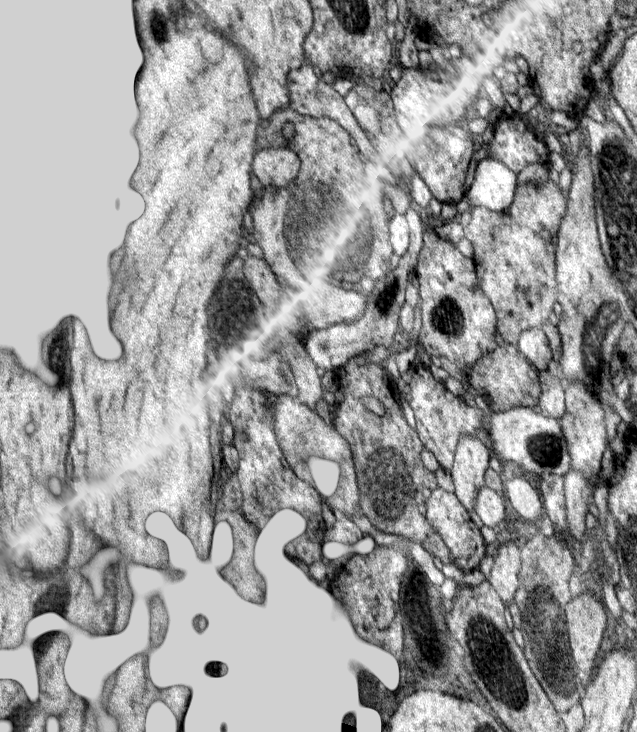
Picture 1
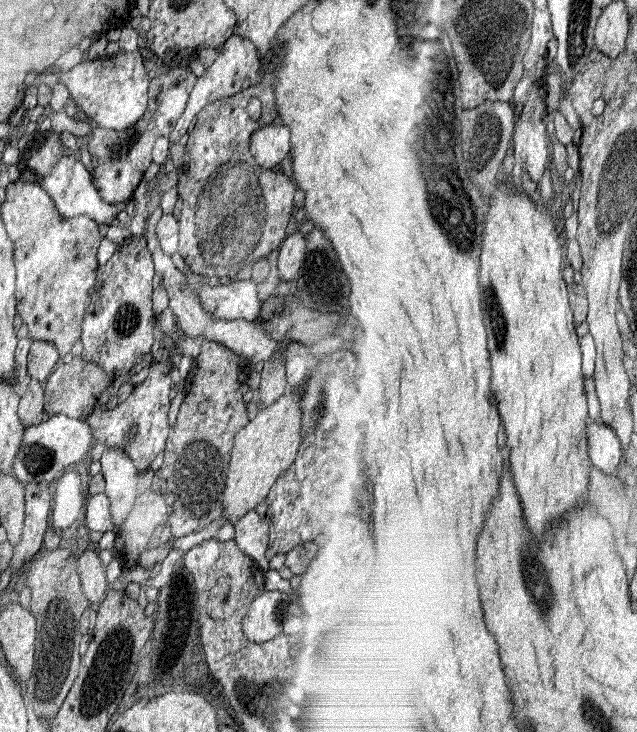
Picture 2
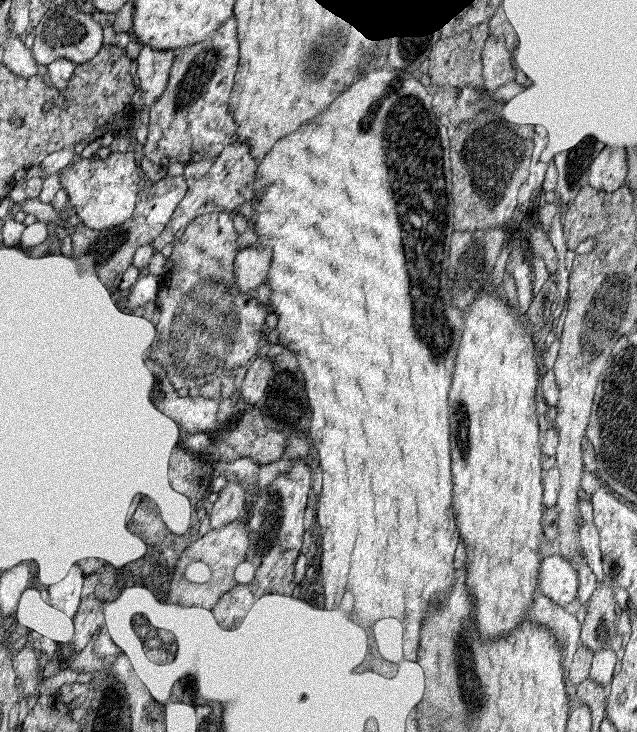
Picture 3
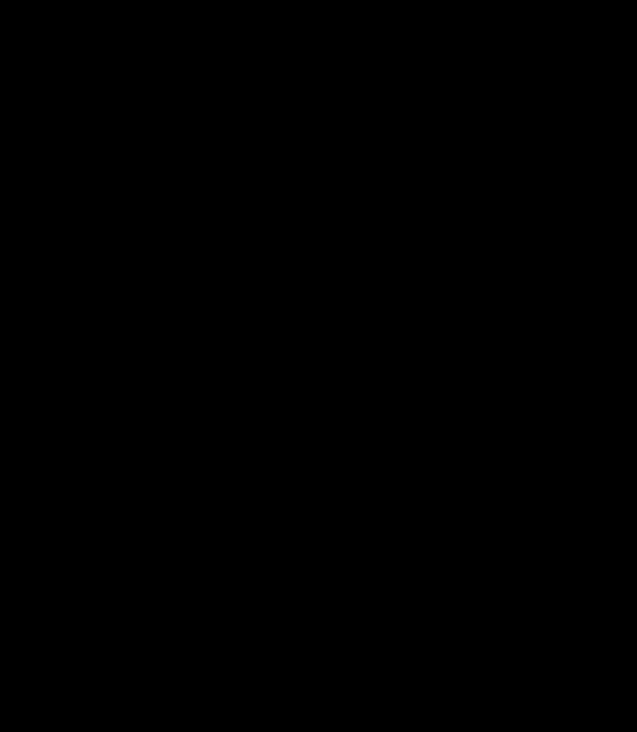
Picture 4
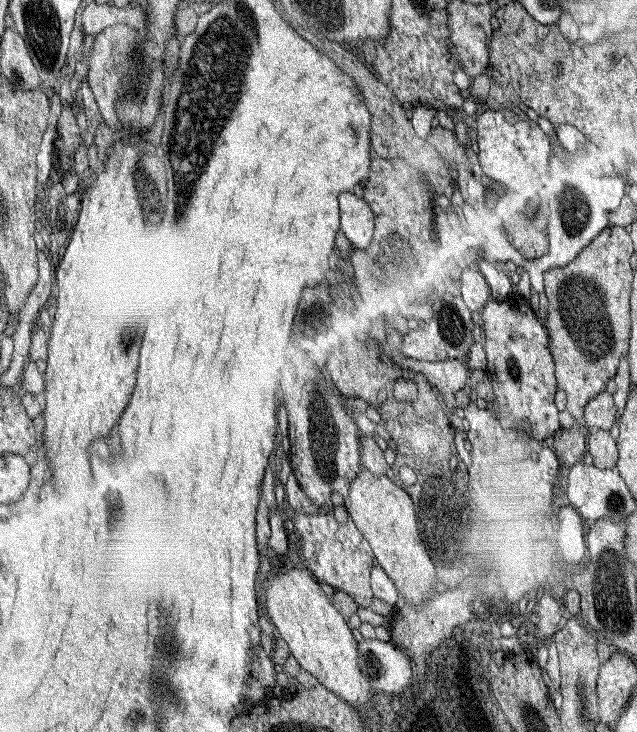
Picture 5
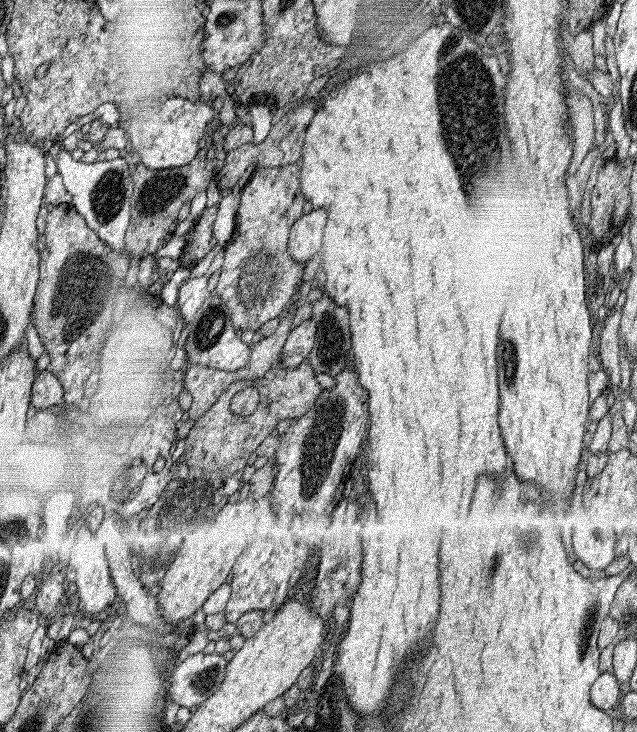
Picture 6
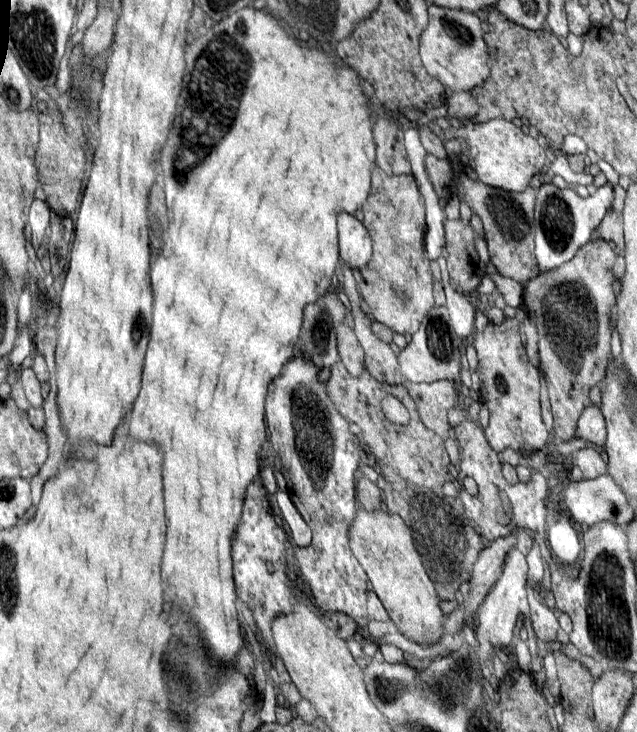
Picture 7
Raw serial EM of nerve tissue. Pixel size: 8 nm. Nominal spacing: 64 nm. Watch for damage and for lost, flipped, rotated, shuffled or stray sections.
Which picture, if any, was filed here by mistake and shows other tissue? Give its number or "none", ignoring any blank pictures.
none

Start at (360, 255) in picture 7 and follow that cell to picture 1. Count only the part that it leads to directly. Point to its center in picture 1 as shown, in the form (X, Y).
(277, 169)

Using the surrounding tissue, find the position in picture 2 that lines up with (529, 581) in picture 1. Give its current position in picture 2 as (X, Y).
(71, 587)

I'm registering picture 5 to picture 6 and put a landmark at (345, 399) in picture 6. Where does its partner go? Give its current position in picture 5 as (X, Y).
(306, 368)

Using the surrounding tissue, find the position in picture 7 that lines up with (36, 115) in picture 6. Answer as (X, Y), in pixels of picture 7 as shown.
(636, 152)

